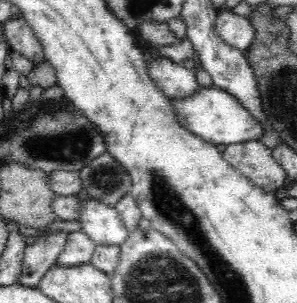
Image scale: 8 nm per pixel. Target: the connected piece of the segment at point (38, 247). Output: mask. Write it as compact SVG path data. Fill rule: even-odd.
M59 231L37 236L36 241L24 251L18 283L24 287L36 287L44 274L56 265L68 236L68 233Z

